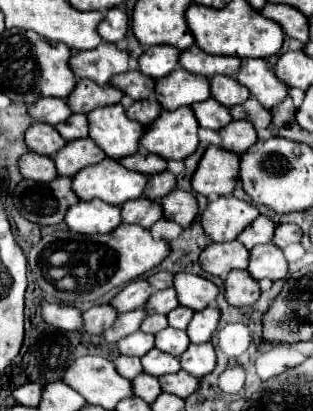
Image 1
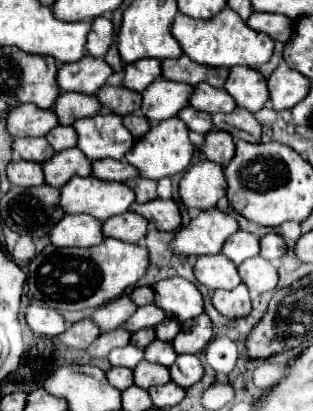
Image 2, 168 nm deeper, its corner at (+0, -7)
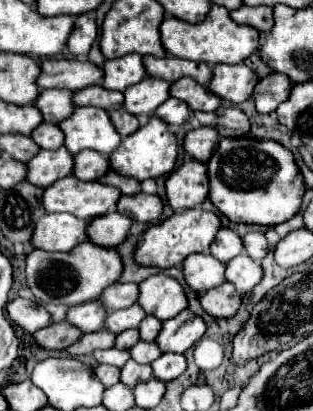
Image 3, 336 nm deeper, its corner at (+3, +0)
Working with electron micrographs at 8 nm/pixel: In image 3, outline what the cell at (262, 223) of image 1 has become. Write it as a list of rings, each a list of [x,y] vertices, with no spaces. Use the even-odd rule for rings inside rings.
[[[221,228],[215,236],[215,240],[211,242],[211,256],[215,256],[223,264],[227,264],[231,258],[239,256],[241,252],[243,252],[243,242],[229,228]]]

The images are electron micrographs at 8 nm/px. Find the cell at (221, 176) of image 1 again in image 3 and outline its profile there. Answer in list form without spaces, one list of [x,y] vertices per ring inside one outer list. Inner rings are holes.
[[[197,160],[183,162],[165,180],[167,204],[173,210],[195,208],[207,198],[207,168]]]

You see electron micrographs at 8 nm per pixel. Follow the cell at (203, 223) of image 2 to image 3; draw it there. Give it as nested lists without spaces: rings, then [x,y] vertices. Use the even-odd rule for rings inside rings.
[[[183,210],[183,212],[175,212],[171,218],[149,226],[137,240],[135,252],[133,252],[133,260],[139,266],[153,266],[153,268],[173,268],[173,266],[181,266],[183,260],[189,254],[195,252],[207,252],[211,240],[215,238],[215,232],[221,228],[219,216],[207,210]]]

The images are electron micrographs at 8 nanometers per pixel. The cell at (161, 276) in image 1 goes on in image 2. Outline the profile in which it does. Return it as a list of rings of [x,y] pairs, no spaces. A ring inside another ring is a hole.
[[[134,287],[134,291],[130,291],[130,297],[134,299],[136,305],[146,305],[154,301],[154,289],[152,287]]]

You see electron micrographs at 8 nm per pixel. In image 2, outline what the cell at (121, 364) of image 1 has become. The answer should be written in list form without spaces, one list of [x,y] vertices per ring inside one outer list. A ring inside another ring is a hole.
[[[112,367],[106,373],[106,377],[108,377],[110,385],[114,385],[120,391],[128,389],[130,385],[134,385],[134,373],[132,373],[132,369],[126,369],[126,367]]]

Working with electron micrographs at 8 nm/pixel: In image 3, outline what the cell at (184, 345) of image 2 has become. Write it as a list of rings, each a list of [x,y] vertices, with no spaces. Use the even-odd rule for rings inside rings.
[[[183,310],[179,316],[163,322],[155,342],[161,352],[183,354],[205,334],[205,330],[207,326],[201,316],[193,314],[191,310]]]

